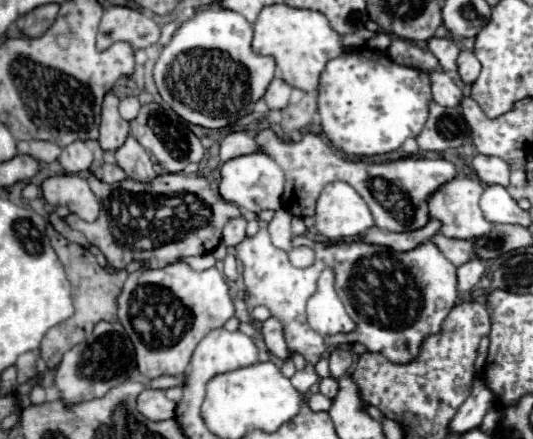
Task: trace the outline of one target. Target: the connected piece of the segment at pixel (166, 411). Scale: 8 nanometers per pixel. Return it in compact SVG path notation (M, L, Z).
M145 389L137 397L137 409L151 421L163 421L175 417L175 403L165 397L161 389Z

